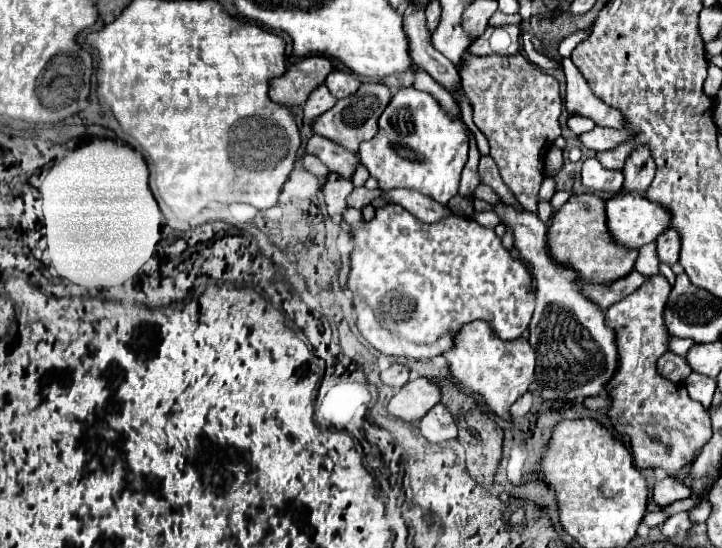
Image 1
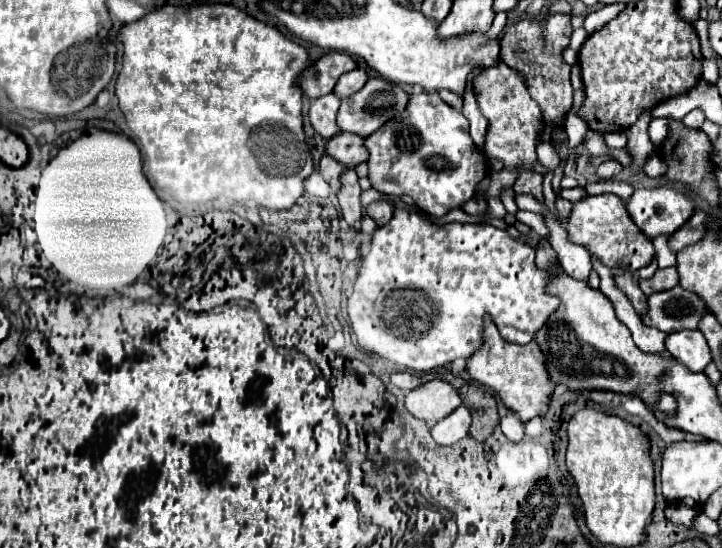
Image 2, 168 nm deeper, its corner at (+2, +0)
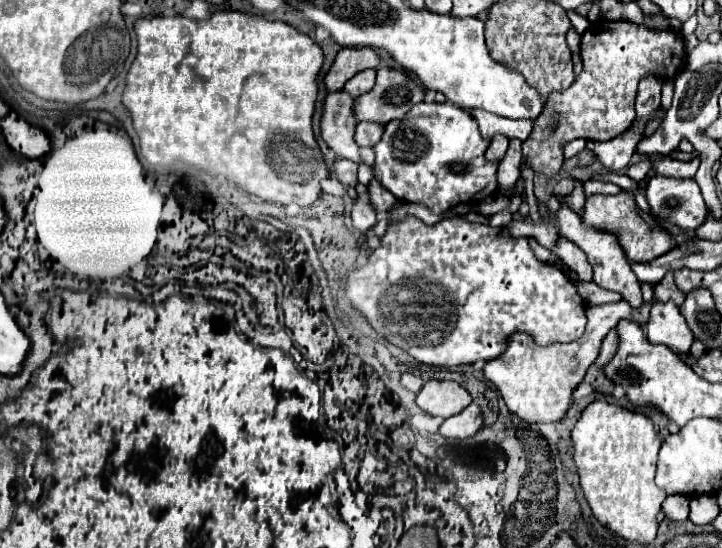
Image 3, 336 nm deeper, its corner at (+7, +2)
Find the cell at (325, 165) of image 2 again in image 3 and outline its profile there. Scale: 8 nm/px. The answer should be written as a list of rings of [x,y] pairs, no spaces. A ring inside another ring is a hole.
[[[339,158],[339,160],[335,160],[333,170],[335,170],[335,174],[343,186],[347,186],[349,190],[355,188],[355,184],[357,184],[357,164],[355,162]]]

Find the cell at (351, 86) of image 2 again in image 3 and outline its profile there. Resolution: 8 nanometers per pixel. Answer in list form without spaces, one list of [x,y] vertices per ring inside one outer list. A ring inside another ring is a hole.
[[[363,70],[345,84],[345,90],[351,92],[353,98],[357,98],[357,96],[369,92],[373,86],[375,86],[375,70]]]

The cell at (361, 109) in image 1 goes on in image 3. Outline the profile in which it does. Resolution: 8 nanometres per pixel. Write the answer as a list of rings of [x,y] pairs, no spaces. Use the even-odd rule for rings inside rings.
[[[381,66],[371,92],[355,98],[355,118],[387,124],[403,118],[415,104],[423,102],[425,90],[409,74]]]

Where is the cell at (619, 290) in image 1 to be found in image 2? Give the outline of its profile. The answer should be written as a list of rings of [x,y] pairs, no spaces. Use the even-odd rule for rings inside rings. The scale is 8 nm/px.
[[[664,268],[664,270],[658,270],[650,280],[642,280],[644,282],[644,292],[646,296],[650,296],[652,292],[658,292],[658,290],[670,290],[679,283],[678,272],[676,268]]]

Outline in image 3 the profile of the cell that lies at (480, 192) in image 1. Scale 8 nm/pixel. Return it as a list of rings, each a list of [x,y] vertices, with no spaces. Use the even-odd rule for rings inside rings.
[[[563,206],[557,212],[557,224],[559,224],[559,232],[563,238],[571,240],[573,244],[577,244],[585,254],[589,264],[593,266],[593,282],[605,290],[615,290],[619,292],[623,298],[629,298],[631,304],[643,304],[643,296],[641,296],[641,284],[637,280],[637,276],[633,274],[633,270],[629,268],[629,260],[623,252],[623,248],[617,242],[615,234],[609,234],[605,230],[597,230],[597,228],[587,228],[583,226],[581,214],[573,212],[571,208]]]

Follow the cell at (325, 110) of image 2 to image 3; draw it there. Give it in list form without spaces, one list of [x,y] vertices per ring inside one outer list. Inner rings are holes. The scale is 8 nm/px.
[[[331,92],[325,98],[325,110],[321,118],[321,134],[329,148],[337,154],[337,158],[347,158],[361,164],[359,146],[355,144],[355,112],[353,112],[353,96],[347,92]]]

